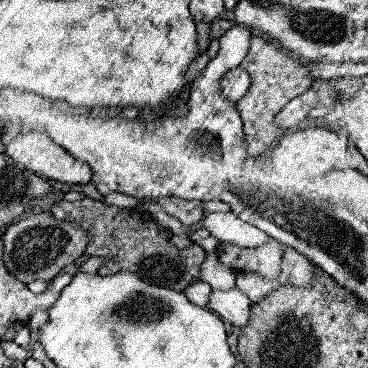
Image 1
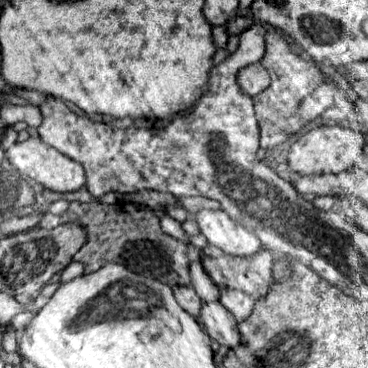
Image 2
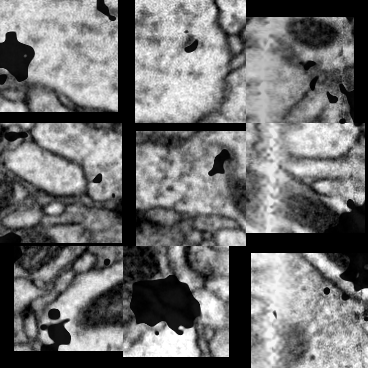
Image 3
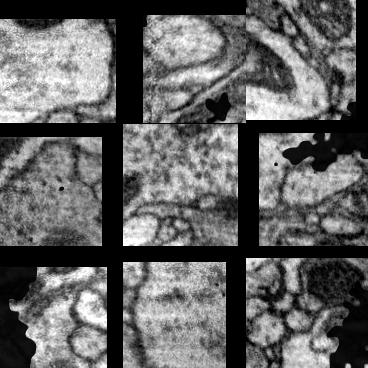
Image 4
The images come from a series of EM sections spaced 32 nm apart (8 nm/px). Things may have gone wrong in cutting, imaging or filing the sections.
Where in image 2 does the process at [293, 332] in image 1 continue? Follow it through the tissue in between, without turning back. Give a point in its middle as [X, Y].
[304, 339]

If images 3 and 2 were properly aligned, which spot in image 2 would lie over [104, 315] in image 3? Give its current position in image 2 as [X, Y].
[89, 320]

